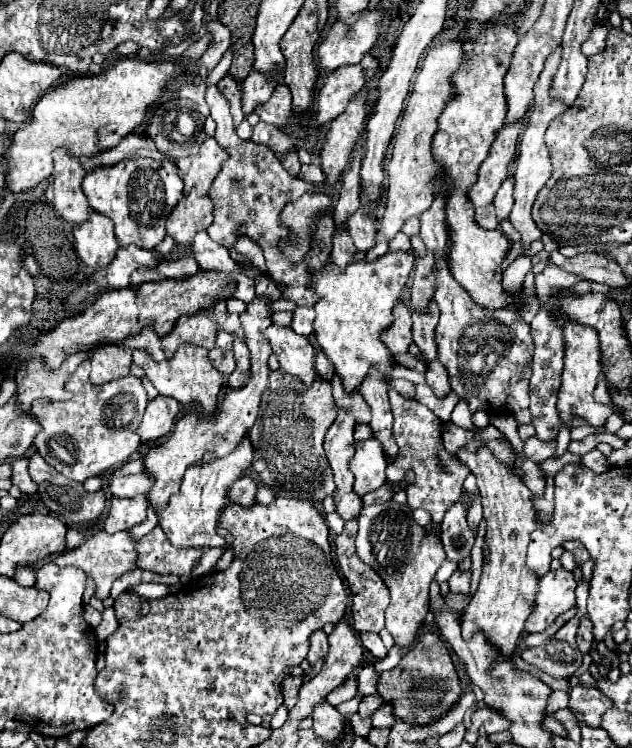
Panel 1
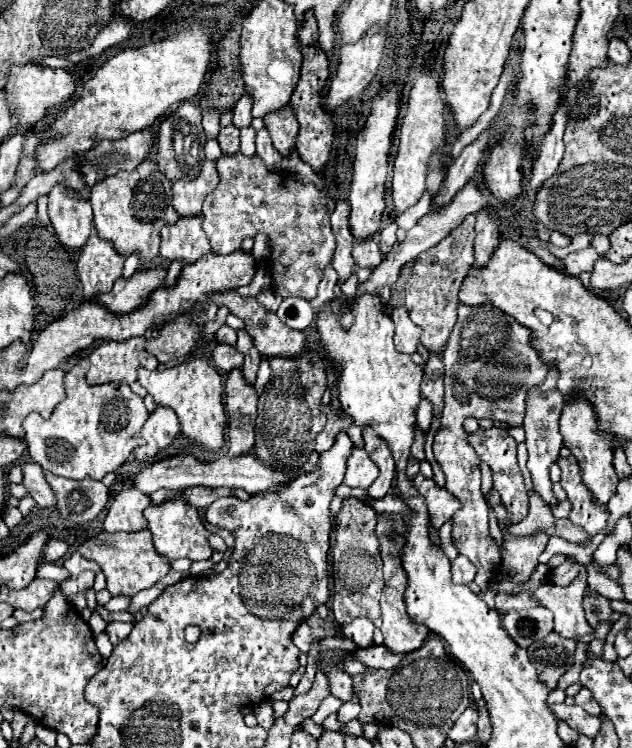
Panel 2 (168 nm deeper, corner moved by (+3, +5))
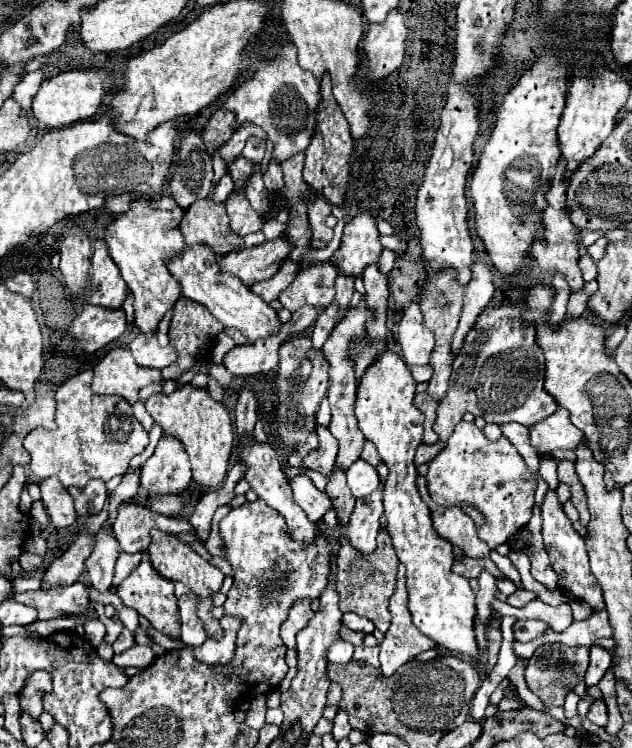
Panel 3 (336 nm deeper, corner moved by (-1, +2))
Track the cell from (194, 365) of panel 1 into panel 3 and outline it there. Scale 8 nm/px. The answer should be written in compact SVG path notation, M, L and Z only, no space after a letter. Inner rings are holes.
M188 383L170 395L154 393L152 397L146 399L146 409L152 415L152 419L162 427L164 435L172 435L178 441L182 441L182 445L190 457L192 479L208 491L218 489L228 471L228 461L230 461L230 453L232 453L228 449L232 449L232 443L234 443L232 421L224 409L224 405L212 401L208 391L194 389Z

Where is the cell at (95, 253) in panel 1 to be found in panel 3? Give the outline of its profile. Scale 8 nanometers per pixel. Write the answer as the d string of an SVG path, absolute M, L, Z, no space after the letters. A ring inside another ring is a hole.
M96 241L96 249L92 255L92 279L90 279L88 303L108 309L120 309L126 295L128 287L108 253L106 243Z

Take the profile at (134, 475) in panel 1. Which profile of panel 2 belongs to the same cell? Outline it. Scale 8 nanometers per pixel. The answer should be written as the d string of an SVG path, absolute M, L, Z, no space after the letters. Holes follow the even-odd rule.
M184 454L184 456L144 464L142 470L130 478L132 486L146 492L146 494L152 494L156 490L186 490L186 488L192 488L192 486L214 486L214 488L226 486L226 488L242 488L250 494L256 494L256 492L262 492L262 490L272 490L272 488L276 488L276 484L288 482L288 480L290 480L288 476L260 464L250 454L244 454L244 456L238 456L238 458L222 456L220 460L214 460L214 462L202 462L202 460L198 460L190 454Z

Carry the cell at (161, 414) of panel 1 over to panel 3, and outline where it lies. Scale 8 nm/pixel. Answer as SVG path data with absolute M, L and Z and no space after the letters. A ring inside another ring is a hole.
M160 439L154 455L142 465L142 487L150 495L182 495L192 481L188 455L174 439Z

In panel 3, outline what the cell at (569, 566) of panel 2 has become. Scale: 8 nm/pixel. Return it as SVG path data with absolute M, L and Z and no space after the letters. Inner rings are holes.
M554 491L546 493L546 497L544 497L544 503L542 503L542 519L544 519L544 525L542 525L544 545L546 545L546 551L550 555L552 569L558 575L558 587L564 589L566 593L574 595L576 601L588 603L594 611L606 609L604 599L602 599L602 591L600 591L600 585L596 583L596 579L592 579L592 571L588 567L588 555L586 555L584 539L576 533L576 529L572 527L570 519L562 511L562 507L558 505L558 497L556 497Z

